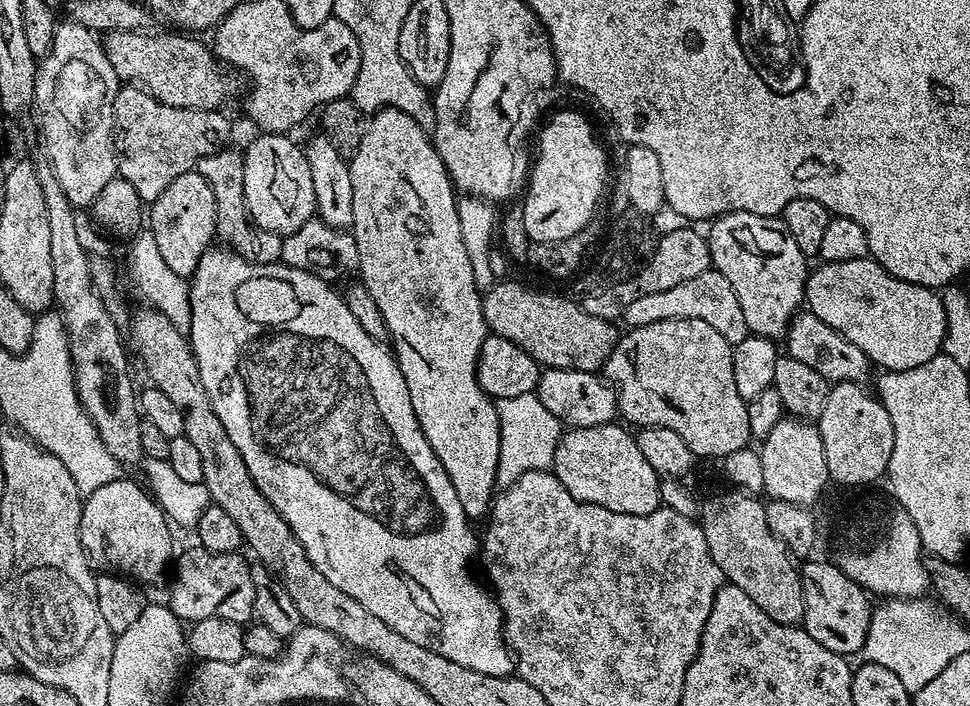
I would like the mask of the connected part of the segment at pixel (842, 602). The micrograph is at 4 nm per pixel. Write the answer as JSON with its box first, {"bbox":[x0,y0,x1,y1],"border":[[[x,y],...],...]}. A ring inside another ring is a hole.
{"bbox":[802,559,874,658],"border":[[[809,559],[808,565],[803,565],[802,575],[804,578],[804,619],[802,627],[805,632],[810,634],[810,638],[814,638],[814,642],[822,642],[822,646],[826,646],[826,650],[834,650],[845,658],[852,658],[852,655],[863,653],[864,643],[866,642],[866,634],[870,630],[870,618],[872,617],[872,609],[874,607],[869,593],[858,582],[851,580],[845,572],[840,569],[839,563],[832,562],[827,564],[824,560]]]}

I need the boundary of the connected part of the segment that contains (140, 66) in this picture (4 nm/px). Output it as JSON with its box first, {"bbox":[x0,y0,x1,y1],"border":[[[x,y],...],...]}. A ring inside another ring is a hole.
{"bbox":[107,31,239,110],"border":[[[152,31],[107,33],[110,66],[114,66],[114,74],[125,85],[141,88],[158,102],[179,108],[220,110],[227,100],[239,94],[239,75],[221,64],[207,43],[199,44],[199,39],[188,34]]]}

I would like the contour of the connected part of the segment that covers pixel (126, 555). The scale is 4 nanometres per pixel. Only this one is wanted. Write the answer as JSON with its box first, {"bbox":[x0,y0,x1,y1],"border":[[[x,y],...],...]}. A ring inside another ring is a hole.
{"bbox":[80,478,173,582],"border":[[[121,478],[106,482],[106,486],[98,486],[98,490],[91,492],[83,501],[84,509],[80,519],[80,541],[93,569],[119,574],[136,582],[162,579],[168,563],[169,568],[173,563],[173,529],[163,509],[145,485],[140,484]]]}

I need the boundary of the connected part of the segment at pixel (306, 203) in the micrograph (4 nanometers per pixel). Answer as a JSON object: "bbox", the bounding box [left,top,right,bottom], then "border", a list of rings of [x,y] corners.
{"bbox":[242,134,316,237],"border":[[[260,134],[243,149],[242,186],[252,221],[262,230],[286,237],[298,226],[316,216],[314,182],[310,178],[310,162],[304,148],[296,145],[288,134]]]}

